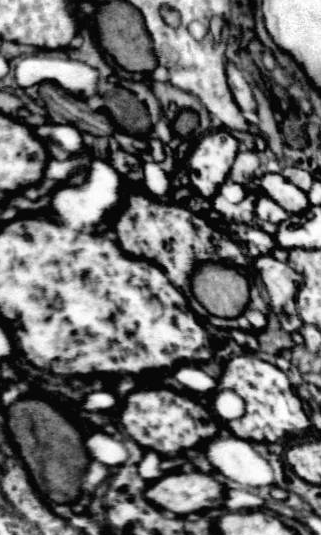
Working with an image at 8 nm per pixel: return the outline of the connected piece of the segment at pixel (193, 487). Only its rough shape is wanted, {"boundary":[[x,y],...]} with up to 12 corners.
{"boundary":[[166,474],[144,498],[186,516],[222,508],[224,486],[210,474]]}

